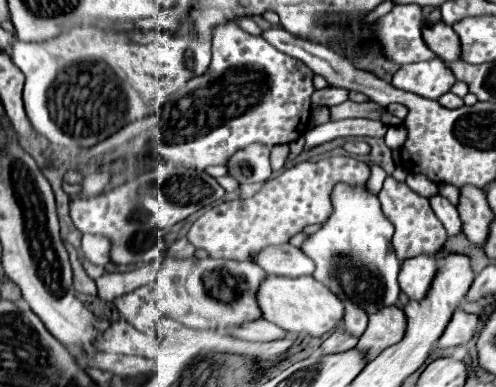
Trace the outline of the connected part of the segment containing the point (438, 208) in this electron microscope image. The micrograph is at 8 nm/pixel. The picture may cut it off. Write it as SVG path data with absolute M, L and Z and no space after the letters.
M434 196L430 198L430 204L432 204L432 210L436 212L438 220L442 222L442 226L446 228L448 236L458 236L462 232L462 220L460 220L460 214L456 210L456 206L452 206L444 196Z

